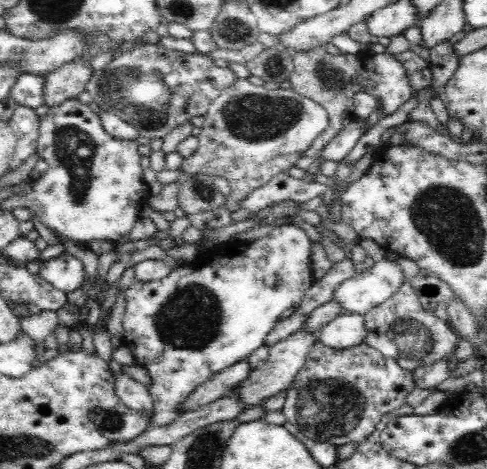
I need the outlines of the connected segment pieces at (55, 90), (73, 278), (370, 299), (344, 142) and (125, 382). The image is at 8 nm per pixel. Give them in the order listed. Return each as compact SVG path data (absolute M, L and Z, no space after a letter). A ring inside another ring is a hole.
M73 59L46 73L43 104L53 107L65 100L72 100L84 92L91 77L90 62Z
M70 249L57 258L42 262L39 275L54 288L65 293L82 287L85 281L85 272L79 260L79 253Z
M361 240L360 245L366 251L368 256L374 259L374 266L365 270L364 272L357 273L352 278L344 280L338 288L334 289L332 300L341 306L341 313L351 312L352 314L361 314L364 316L368 310L382 304L387 298L390 298L398 289L404 285L404 273L399 264L394 261L390 262L385 257L386 251L378 247L372 240Z
M352 118L352 121L324 146L318 157L324 161L334 160L334 162L340 162L352 150L360 136L366 133L362 130L366 120L367 118Z
M121 372L115 378L113 389L117 393L120 404L146 416L152 416L153 400L146 385L142 385Z

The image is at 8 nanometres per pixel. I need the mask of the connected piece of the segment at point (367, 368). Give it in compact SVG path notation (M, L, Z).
M318 341L314 344L314 348L309 352L305 363L286 391L285 402L281 412L284 413L288 422L287 425L290 428L293 429L294 422L296 422L296 408L294 408L294 404L298 400L298 392L308 382L320 384L320 382L331 378L344 378L356 390L360 390L364 394L364 398L366 398L366 408L364 408L362 418L356 424L356 428L350 434L346 434L346 436L332 438L332 443L337 446L348 444L348 442L356 442L356 444L364 442L374 432L376 425L381 421L382 415L402 408L406 404L406 396L416 386L416 379L413 378L412 370L406 370L405 367L402 367L397 362L396 358L383 357L378 350L371 348L364 342L345 350L335 350Z

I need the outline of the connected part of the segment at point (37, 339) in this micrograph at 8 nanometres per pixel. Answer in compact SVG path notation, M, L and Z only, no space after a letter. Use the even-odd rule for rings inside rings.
M43 310L38 314L31 314L28 317L20 317L21 330L25 332L26 337L30 338L35 344L37 350L37 359L48 357L48 352L44 348L44 341L54 328L58 326L58 315L56 311Z

